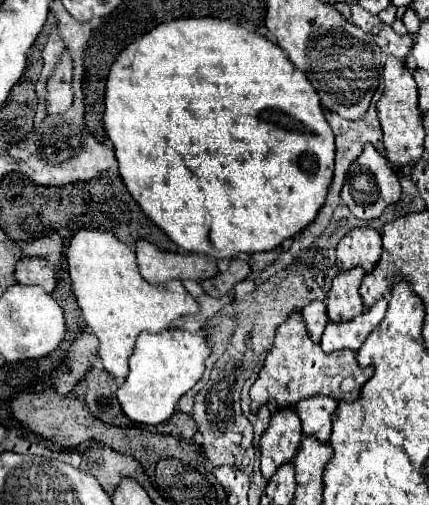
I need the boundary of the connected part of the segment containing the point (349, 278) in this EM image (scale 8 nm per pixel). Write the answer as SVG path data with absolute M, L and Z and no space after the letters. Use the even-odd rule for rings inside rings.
M363 269L341 271L329 289L327 295L327 315L331 323L351 321L363 313L363 299L359 295L359 285L363 279Z

